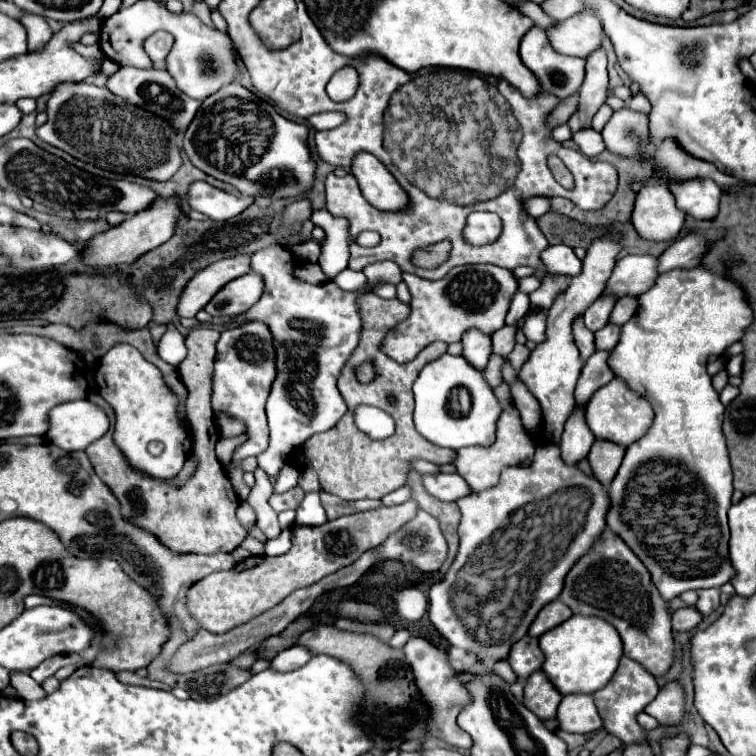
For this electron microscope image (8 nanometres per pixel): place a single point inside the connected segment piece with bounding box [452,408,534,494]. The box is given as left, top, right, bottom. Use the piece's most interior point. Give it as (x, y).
(480, 467)

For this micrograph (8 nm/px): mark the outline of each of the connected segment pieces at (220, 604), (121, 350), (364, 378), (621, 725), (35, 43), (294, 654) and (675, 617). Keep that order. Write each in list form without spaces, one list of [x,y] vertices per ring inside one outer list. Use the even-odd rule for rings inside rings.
[[[404,502],[400,506],[384,506],[370,512],[344,516],[322,526],[293,526],[292,548],[288,554],[276,558],[248,558],[228,572],[216,572],[199,580],[187,592],[188,612],[204,630],[212,634],[242,626],[278,606],[294,590],[312,586],[324,576],[350,566],[356,558],[360,558],[360,554],[376,548],[386,540],[388,534],[406,524],[416,514],[416,510],[416,502]]]
[[[118,344],[100,358],[96,384],[100,396],[114,408],[113,440],[130,466],[154,478],[174,478],[192,450],[192,434],[178,422],[178,402],[164,382],[162,372],[144,360],[134,346]]]
[[[366,360],[366,362],[362,362],[358,368],[356,368],[356,378],[358,378],[358,382],[362,382],[362,384],[366,384],[366,382],[372,382],[374,380],[374,364],[370,362],[370,360]]]
[[[622,656],[620,658],[620,664],[614,672],[614,676],[610,678],[610,682],[598,690],[594,694],[594,702],[596,702],[596,708],[598,708],[598,714],[604,722],[604,728],[618,736],[624,744],[632,744],[632,742],[644,742],[644,730],[638,726],[636,722],[636,714],[642,712],[658,694],[658,684],[656,684],[656,678],[652,674],[648,674],[648,670],[644,670],[638,662],[632,662],[630,658]]]
[[[26,14],[22,18],[22,26],[28,32],[28,52],[40,52],[52,38],[52,30],[46,24],[46,18]]]
[[[292,646],[292,648],[276,654],[276,658],[270,662],[270,668],[276,672],[292,672],[292,670],[304,666],[310,658],[312,658],[312,654],[306,648]]]
[[[688,606],[688,608],[678,608],[672,612],[672,628],[674,630],[692,630],[696,628],[696,624],[702,620],[702,614],[694,608],[694,606]]]

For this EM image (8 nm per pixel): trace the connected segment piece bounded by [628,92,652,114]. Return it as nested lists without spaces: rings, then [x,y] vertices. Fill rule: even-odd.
[[[636,94],[630,102],[628,102],[628,108],[632,108],[632,110],[638,110],[638,112],[650,112],[652,110],[652,104],[648,102],[648,98],[644,98],[644,94]]]

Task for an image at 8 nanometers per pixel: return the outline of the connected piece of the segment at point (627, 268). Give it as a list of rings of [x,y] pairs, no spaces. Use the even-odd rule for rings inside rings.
[[[624,256],[616,262],[614,274],[608,278],[604,292],[616,294],[642,294],[656,280],[656,258],[654,256]]]

